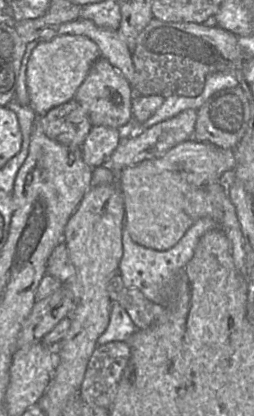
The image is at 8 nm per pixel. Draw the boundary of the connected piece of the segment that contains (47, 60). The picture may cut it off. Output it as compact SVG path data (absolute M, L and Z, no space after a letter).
M61 35L46 42L38 42L32 51L27 65L27 91L30 106L38 116L45 115L50 109L74 98L79 86L86 78L92 64L100 57L98 45L83 35Z

